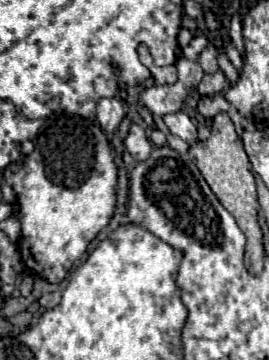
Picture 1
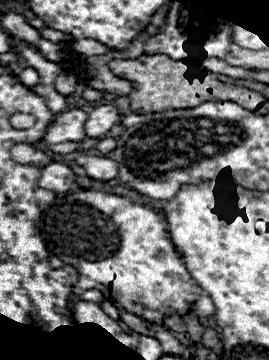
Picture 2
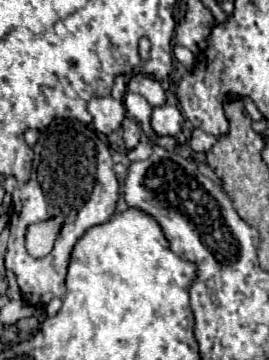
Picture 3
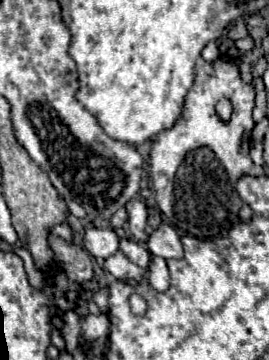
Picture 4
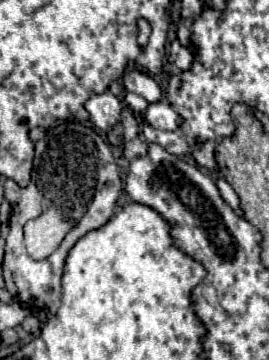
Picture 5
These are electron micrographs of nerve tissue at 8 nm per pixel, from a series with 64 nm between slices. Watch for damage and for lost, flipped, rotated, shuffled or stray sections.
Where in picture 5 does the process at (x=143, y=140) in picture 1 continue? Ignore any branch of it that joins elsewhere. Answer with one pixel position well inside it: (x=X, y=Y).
(x=130, y=122)

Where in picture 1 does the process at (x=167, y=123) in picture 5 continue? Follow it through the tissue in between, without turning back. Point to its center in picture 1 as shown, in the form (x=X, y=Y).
(x=181, y=125)

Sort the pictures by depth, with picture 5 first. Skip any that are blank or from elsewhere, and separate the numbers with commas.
5, 3, 4, 2, 1

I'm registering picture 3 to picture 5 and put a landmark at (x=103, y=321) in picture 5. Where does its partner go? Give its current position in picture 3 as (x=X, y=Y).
(x=105, y=320)

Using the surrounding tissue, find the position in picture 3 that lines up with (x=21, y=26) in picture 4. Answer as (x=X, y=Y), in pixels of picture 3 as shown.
(x=234, y=341)

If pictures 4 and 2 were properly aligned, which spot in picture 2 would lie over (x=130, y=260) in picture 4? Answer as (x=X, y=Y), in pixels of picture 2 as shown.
(x=62, y=139)

